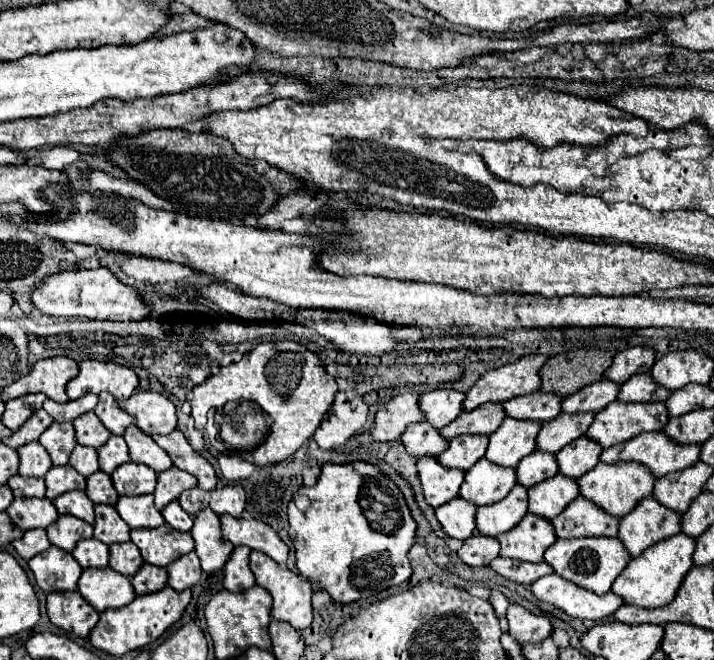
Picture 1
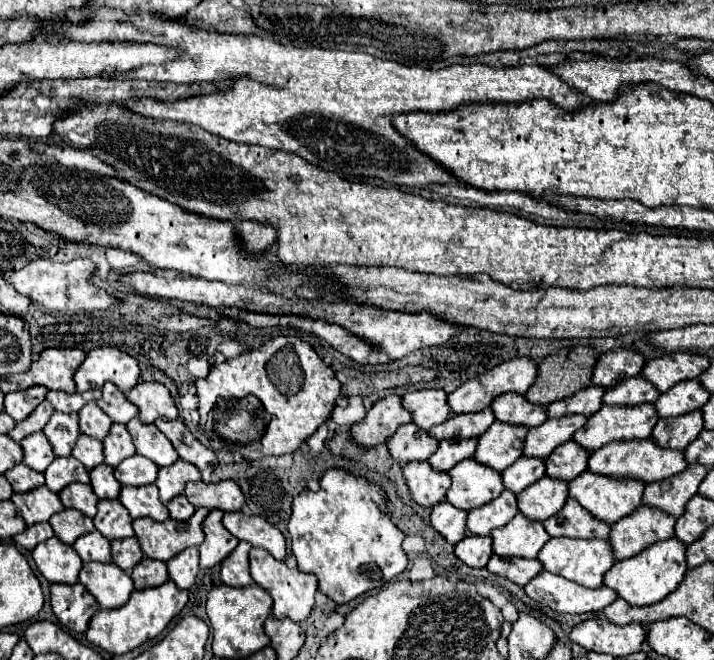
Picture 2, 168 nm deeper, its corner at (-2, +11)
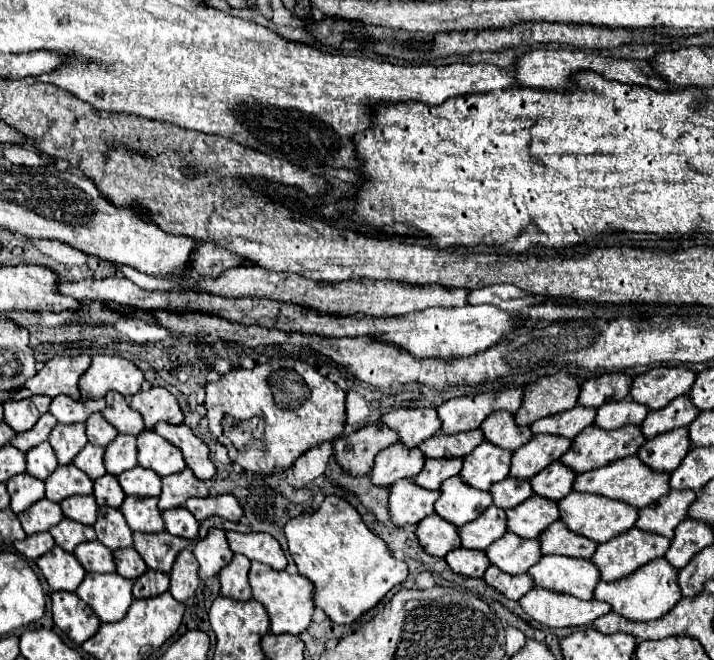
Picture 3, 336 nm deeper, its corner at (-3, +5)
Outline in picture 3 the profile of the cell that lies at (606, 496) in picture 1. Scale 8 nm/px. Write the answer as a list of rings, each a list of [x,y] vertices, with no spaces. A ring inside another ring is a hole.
[[[570,492],[566,498],[562,498],[562,502],[558,502],[558,510],[560,510],[560,522],[564,522],[568,530],[574,530],[576,534],[590,538],[596,544],[608,542],[610,538],[630,530],[638,520],[638,512],[630,510],[630,506],[626,506],[624,502],[610,502],[610,498],[598,498],[596,494]]]

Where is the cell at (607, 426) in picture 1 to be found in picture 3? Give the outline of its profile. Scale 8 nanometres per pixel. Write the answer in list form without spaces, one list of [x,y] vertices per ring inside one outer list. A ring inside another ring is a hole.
[[[590,426],[574,438],[570,450],[560,458],[560,462],[574,474],[590,472],[606,466],[614,460],[634,456],[644,444],[640,426],[626,426],[626,430],[598,430]]]

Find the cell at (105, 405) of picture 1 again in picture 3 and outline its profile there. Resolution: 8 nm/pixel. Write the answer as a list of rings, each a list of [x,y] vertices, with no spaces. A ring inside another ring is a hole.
[[[108,392],[104,396],[106,408],[102,410],[102,416],[120,432],[120,434],[132,434],[138,436],[144,430],[142,416],[130,408],[128,400],[118,392]]]

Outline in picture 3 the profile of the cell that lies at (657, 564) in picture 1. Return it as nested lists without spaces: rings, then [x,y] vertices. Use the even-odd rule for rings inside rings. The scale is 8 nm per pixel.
[[[660,558],[658,562],[652,562],[650,566],[644,566],[644,570],[636,570],[630,574],[630,578],[622,578],[618,582],[598,582],[594,588],[594,598],[608,602],[612,606],[612,612],[632,620],[632,622],[650,622],[666,616],[676,602],[682,598],[678,594],[678,584],[676,584],[676,570]]]

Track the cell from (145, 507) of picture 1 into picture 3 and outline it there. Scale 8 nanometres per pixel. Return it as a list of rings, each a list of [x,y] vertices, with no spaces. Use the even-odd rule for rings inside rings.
[[[126,496],[120,506],[132,532],[162,532],[164,522],[158,510],[158,498],[138,498]]]

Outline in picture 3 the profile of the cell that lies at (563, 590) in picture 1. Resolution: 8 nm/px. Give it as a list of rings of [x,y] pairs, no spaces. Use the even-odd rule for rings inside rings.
[[[532,588],[518,604],[536,622],[552,628],[574,628],[592,624],[602,614],[610,612],[610,606],[598,600],[582,602],[568,594],[552,594],[550,590]]]

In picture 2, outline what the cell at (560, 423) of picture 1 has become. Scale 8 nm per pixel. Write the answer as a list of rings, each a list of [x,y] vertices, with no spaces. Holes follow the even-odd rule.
[[[561,416],[561,418],[549,418],[537,428],[529,428],[523,454],[547,458],[559,444],[571,440],[573,434],[585,422],[587,422],[585,416]]]

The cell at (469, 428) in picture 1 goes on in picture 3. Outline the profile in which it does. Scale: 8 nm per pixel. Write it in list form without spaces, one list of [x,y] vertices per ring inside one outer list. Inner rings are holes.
[[[470,430],[466,434],[436,434],[418,444],[426,458],[464,458],[478,444],[482,444],[482,430]]]

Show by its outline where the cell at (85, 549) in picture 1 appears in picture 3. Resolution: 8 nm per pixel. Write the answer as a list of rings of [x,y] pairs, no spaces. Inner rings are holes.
[[[98,540],[94,542],[84,542],[74,550],[76,558],[80,560],[80,564],[84,566],[86,572],[114,572],[114,560],[112,560],[112,550],[108,550],[106,546],[102,546]]]

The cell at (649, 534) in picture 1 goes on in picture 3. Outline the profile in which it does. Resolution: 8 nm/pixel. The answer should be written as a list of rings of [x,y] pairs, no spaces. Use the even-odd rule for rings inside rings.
[[[630,528],[610,542],[598,544],[592,562],[600,572],[600,580],[614,582],[626,578],[648,562],[662,558],[668,548],[668,538],[658,534],[642,534],[642,530]]]

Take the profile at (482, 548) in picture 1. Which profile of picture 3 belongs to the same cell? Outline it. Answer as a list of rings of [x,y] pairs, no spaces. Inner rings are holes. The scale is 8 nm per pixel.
[[[456,548],[452,552],[446,554],[444,558],[448,562],[448,566],[462,576],[470,576],[470,578],[482,578],[482,574],[486,572],[486,568],[490,566],[486,554],[482,550],[466,550],[466,548]]]

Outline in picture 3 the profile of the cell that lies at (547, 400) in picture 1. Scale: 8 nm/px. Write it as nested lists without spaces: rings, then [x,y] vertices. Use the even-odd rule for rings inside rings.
[[[502,410],[490,414],[480,428],[486,442],[510,452],[524,446],[532,438],[528,426],[516,426],[512,414],[502,414]]]

